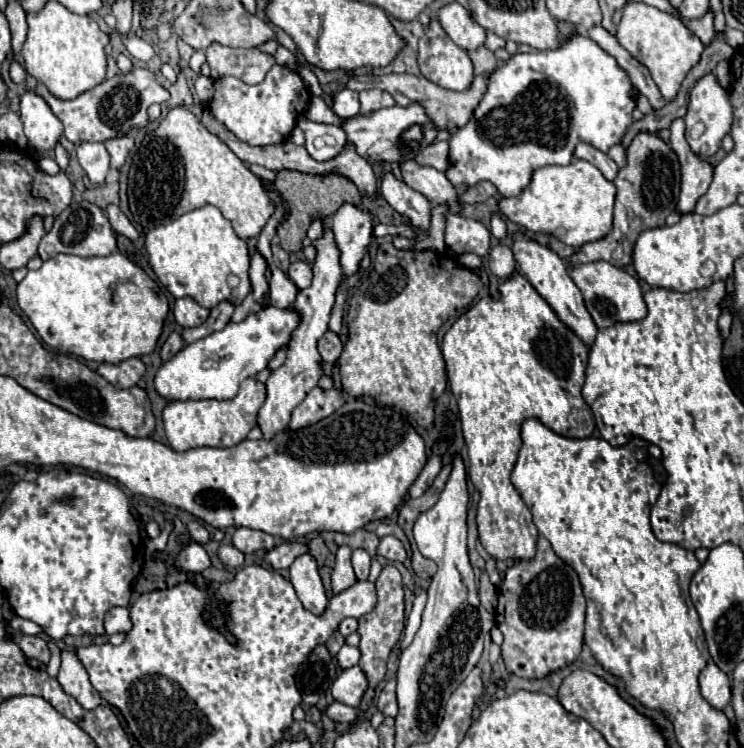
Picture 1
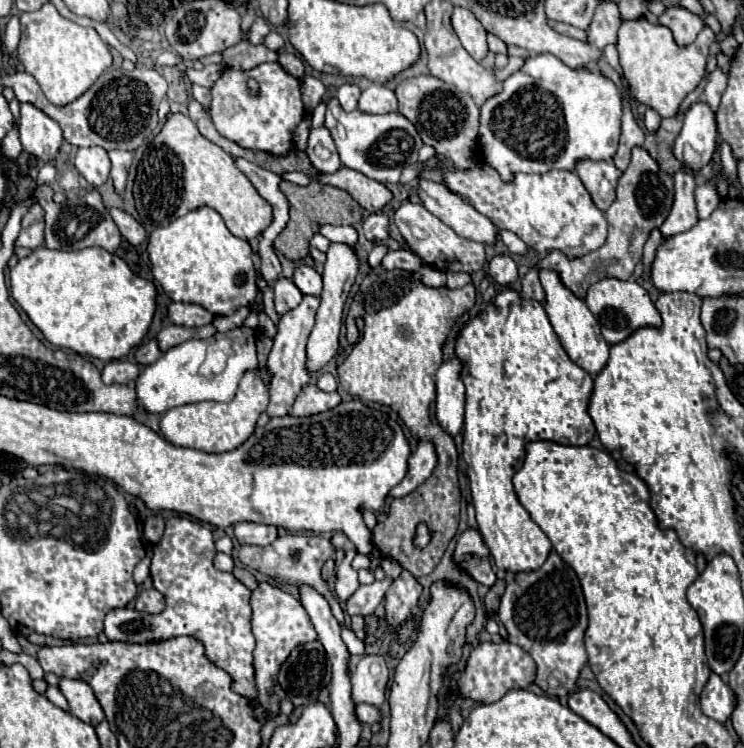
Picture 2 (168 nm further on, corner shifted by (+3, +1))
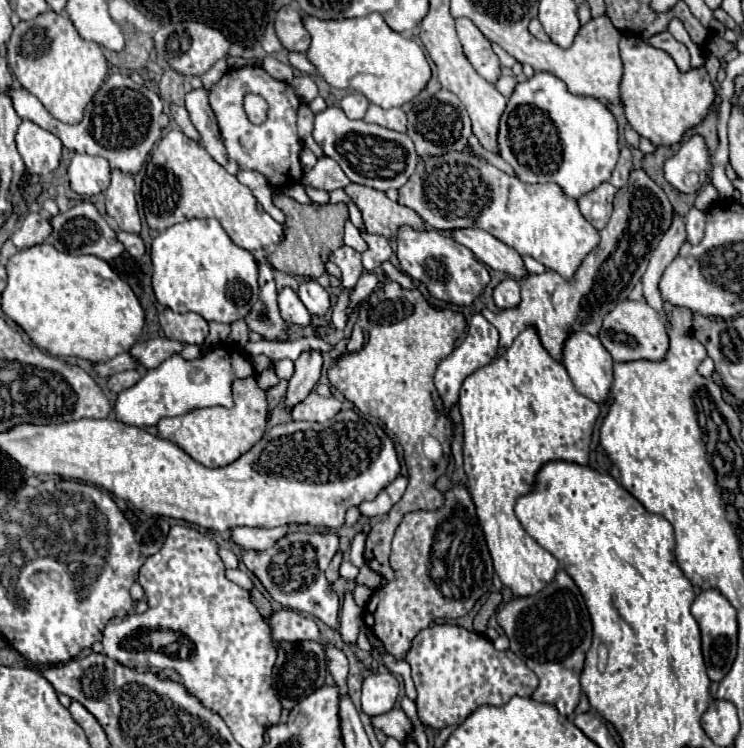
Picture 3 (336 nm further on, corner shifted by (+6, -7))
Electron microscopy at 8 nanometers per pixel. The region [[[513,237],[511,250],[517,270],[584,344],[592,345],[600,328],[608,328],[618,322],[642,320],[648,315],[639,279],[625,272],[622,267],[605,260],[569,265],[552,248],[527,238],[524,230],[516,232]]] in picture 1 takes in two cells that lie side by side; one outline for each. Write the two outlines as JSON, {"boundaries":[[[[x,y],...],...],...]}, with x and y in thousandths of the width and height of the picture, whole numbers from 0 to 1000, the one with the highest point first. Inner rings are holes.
{"boundaries":[[[[704,307],[702,310],[694,310],[690,317],[687,334],[695,361],[708,372],[720,390],[739,406],[739,410],[747,417],[753,428],[766,441],[774,445],[785,460],[796,461],[805,439],[801,437],[801,432],[796,428],[796,422],[793,422],[788,408],[785,408],[785,400],[782,392],[780,392],[780,386],[762,364],[763,352],[759,352],[742,332],[728,325],[724,326],[716,318],[708,318]]],[[[802,348],[778,354],[762,354],[766,372],[780,386],[785,408],[802,439],[817,439],[831,430],[852,430],[871,421],[870,406],[866,405],[864,389],[859,373],[813,348]]]]}

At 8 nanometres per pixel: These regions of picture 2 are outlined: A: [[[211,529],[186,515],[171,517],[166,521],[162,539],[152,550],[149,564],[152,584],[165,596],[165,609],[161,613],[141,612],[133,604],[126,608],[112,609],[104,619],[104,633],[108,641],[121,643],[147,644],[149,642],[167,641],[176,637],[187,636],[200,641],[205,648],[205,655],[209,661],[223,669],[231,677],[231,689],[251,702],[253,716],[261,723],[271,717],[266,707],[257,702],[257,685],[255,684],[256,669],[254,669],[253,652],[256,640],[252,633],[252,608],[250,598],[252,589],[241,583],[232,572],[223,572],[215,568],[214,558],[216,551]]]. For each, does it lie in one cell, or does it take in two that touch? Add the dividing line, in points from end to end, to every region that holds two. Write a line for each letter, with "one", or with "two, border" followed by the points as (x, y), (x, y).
A: one

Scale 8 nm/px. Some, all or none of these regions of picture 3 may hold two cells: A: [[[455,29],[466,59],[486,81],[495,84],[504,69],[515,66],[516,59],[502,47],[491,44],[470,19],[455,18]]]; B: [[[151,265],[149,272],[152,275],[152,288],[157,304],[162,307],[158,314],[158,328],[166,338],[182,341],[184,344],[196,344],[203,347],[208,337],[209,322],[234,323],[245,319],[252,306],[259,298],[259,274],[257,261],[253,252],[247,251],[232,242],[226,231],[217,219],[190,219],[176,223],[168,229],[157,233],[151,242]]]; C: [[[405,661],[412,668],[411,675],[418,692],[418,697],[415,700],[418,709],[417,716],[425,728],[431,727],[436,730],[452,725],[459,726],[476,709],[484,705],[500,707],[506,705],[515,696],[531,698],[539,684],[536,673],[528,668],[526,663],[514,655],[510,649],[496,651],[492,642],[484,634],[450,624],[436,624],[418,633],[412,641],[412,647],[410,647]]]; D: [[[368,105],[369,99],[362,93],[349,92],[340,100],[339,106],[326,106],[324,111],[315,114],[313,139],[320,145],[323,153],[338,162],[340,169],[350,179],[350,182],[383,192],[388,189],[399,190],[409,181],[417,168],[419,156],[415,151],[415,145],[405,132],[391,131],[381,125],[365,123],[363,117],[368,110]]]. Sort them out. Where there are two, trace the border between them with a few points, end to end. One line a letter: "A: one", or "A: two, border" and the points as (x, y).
A: two, border (491, 44), (491, 49), (497, 57), (502, 71)
B: two, border (162, 307), (168, 307), (175, 312), (197, 312), (208, 322)
C: one
D: two, border (339, 106), (350, 118), (362, 120)

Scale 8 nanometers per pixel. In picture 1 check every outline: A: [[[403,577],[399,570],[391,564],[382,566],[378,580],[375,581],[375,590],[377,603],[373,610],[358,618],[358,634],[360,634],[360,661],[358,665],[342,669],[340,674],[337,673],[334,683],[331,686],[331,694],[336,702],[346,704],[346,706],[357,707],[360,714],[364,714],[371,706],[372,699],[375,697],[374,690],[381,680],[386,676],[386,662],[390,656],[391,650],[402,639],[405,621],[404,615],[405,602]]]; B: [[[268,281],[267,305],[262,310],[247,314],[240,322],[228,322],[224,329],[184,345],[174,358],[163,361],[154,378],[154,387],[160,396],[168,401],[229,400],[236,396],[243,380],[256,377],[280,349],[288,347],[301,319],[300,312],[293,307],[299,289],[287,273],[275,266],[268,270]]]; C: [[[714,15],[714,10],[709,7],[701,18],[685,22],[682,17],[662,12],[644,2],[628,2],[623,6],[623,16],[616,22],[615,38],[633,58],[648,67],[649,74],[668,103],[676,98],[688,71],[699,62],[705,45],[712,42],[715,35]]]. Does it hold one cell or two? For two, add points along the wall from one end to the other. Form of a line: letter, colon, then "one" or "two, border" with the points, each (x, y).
A: two, border (356, 665), (363, 671), (367, 681), (366, 689), (357, 707)
B: two, border (267, 303), (281, 308), (292, 307)
C: two, border (686, 22), (686, 26), (705, 44)

